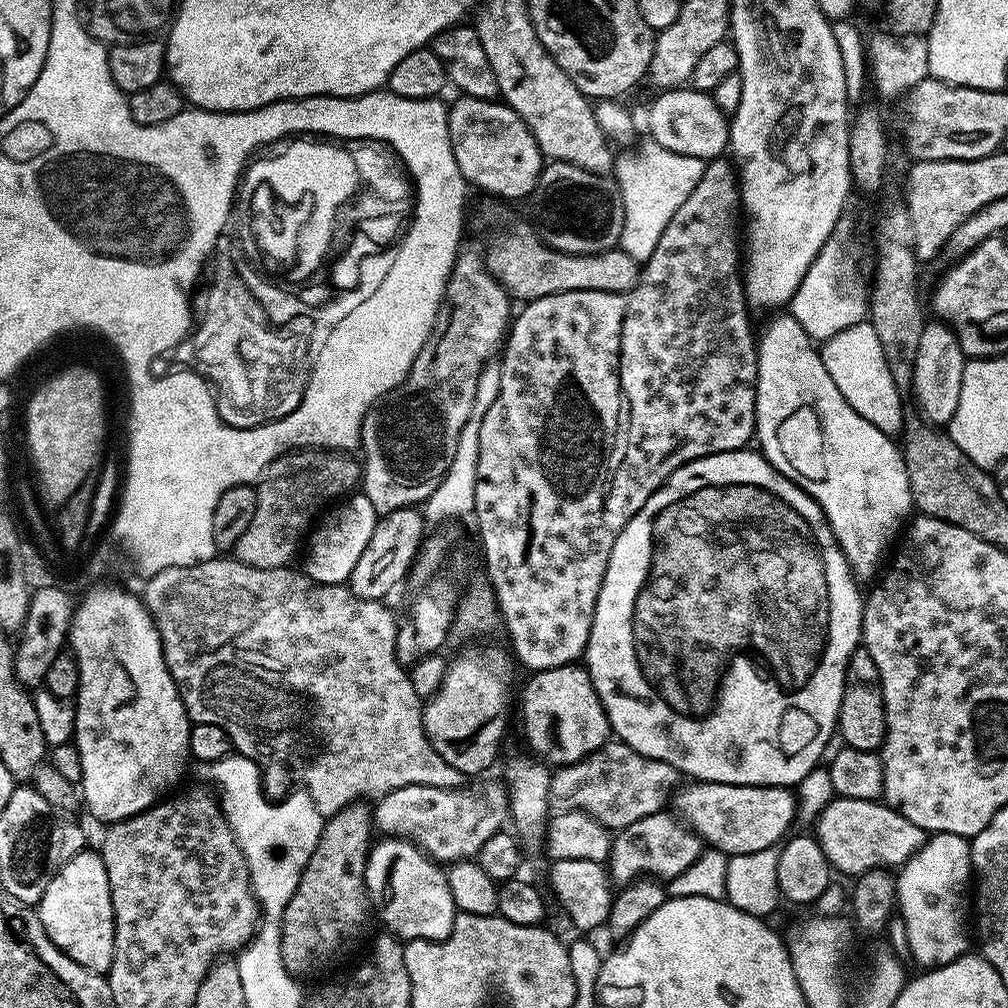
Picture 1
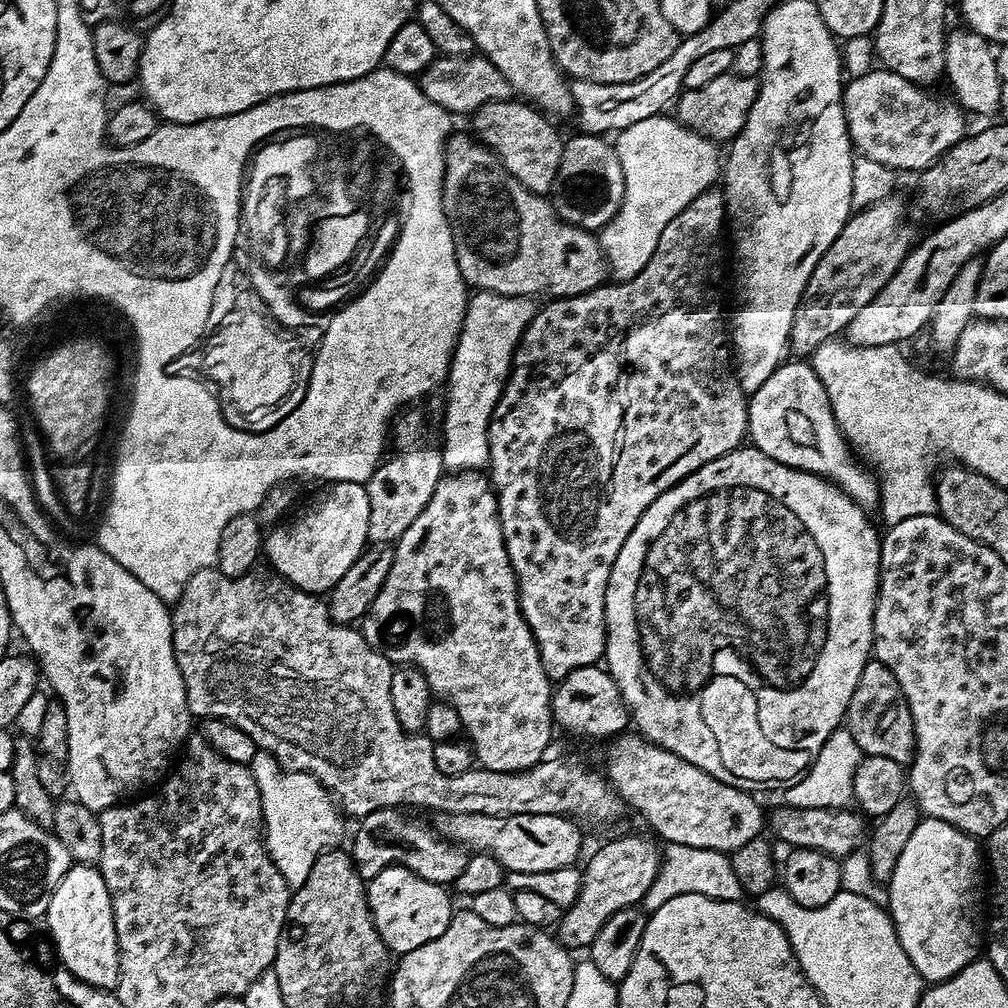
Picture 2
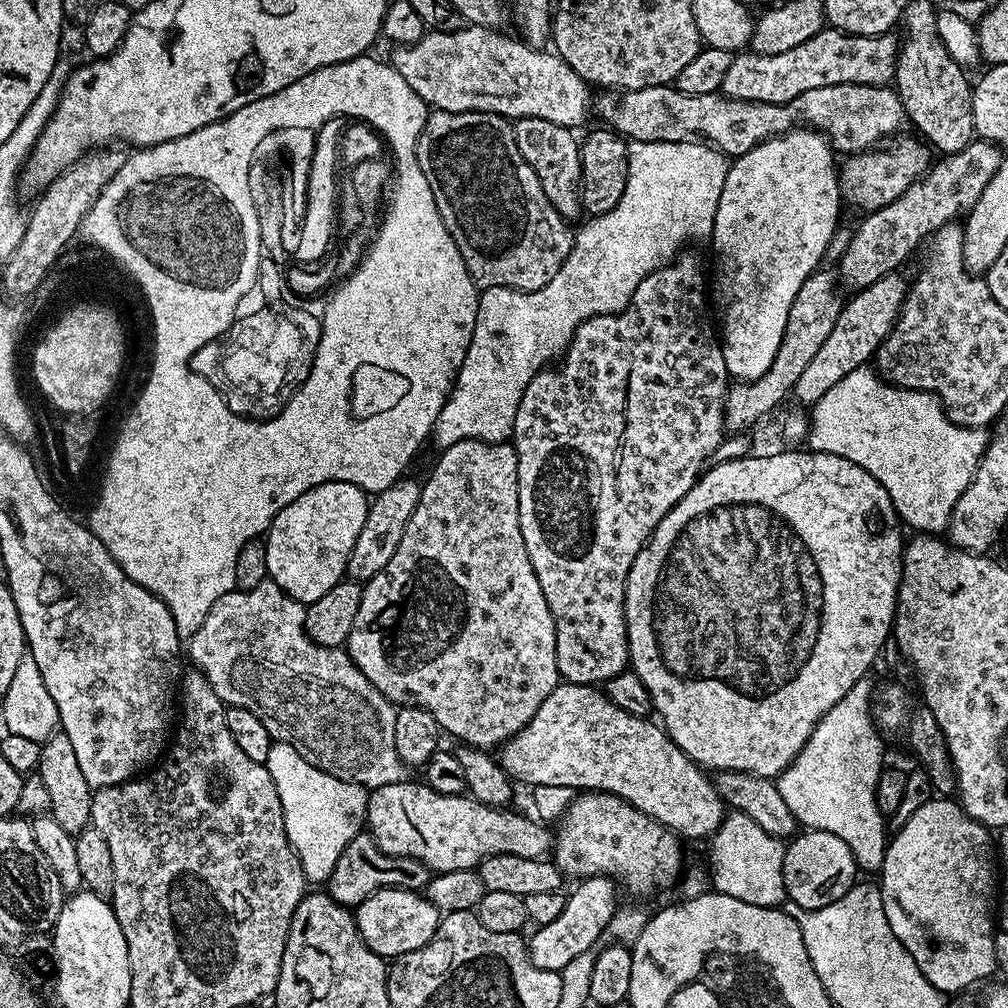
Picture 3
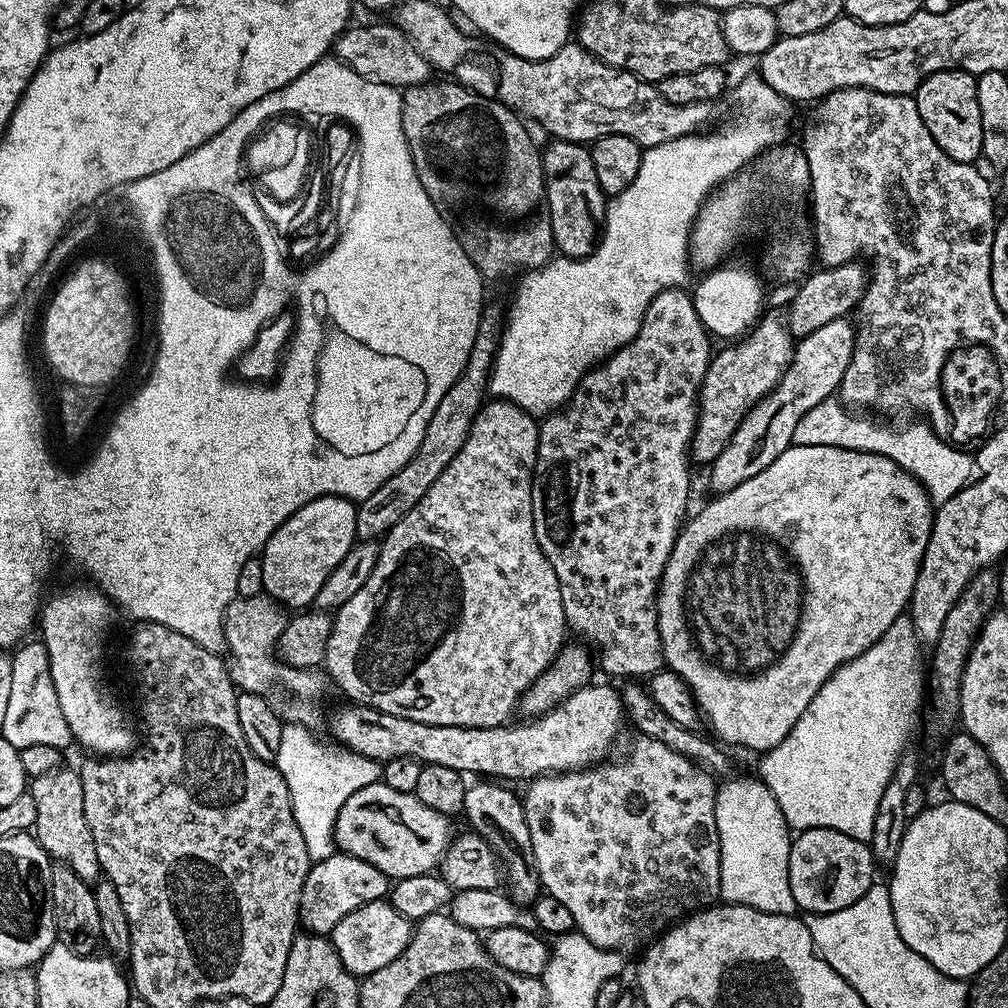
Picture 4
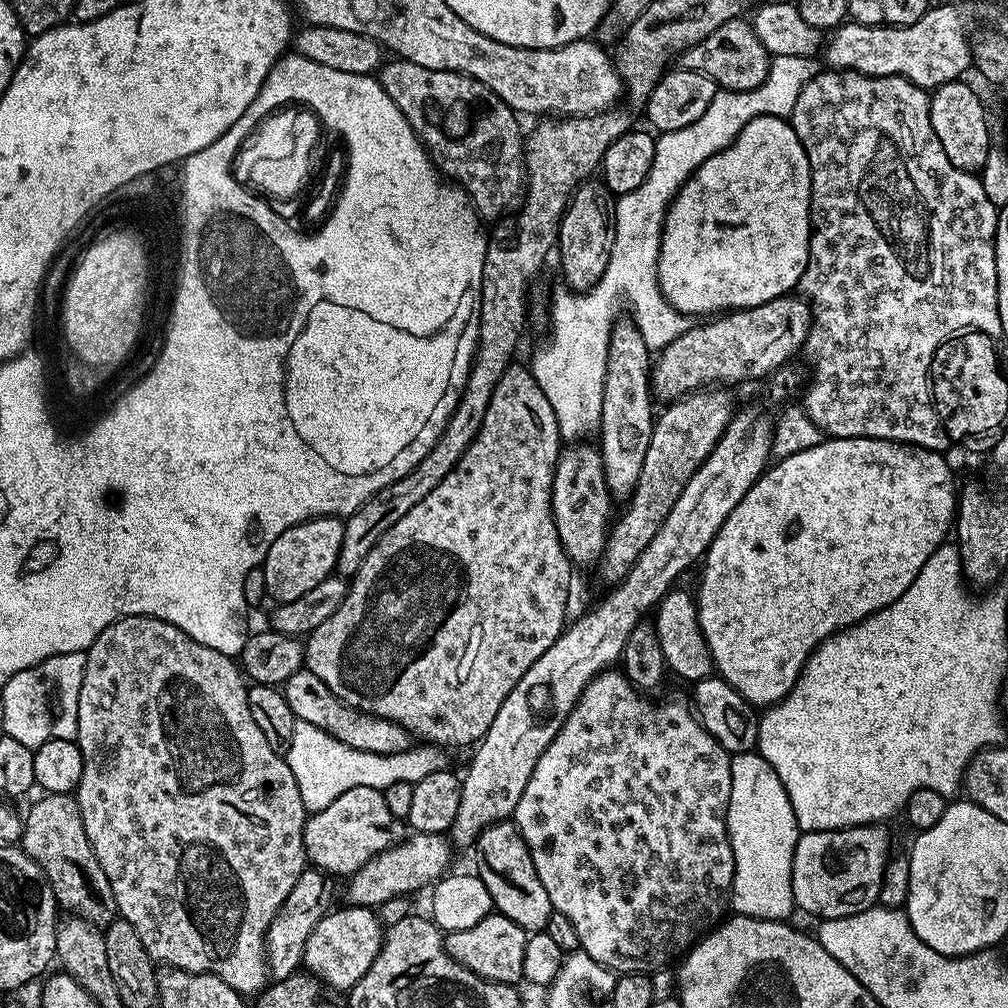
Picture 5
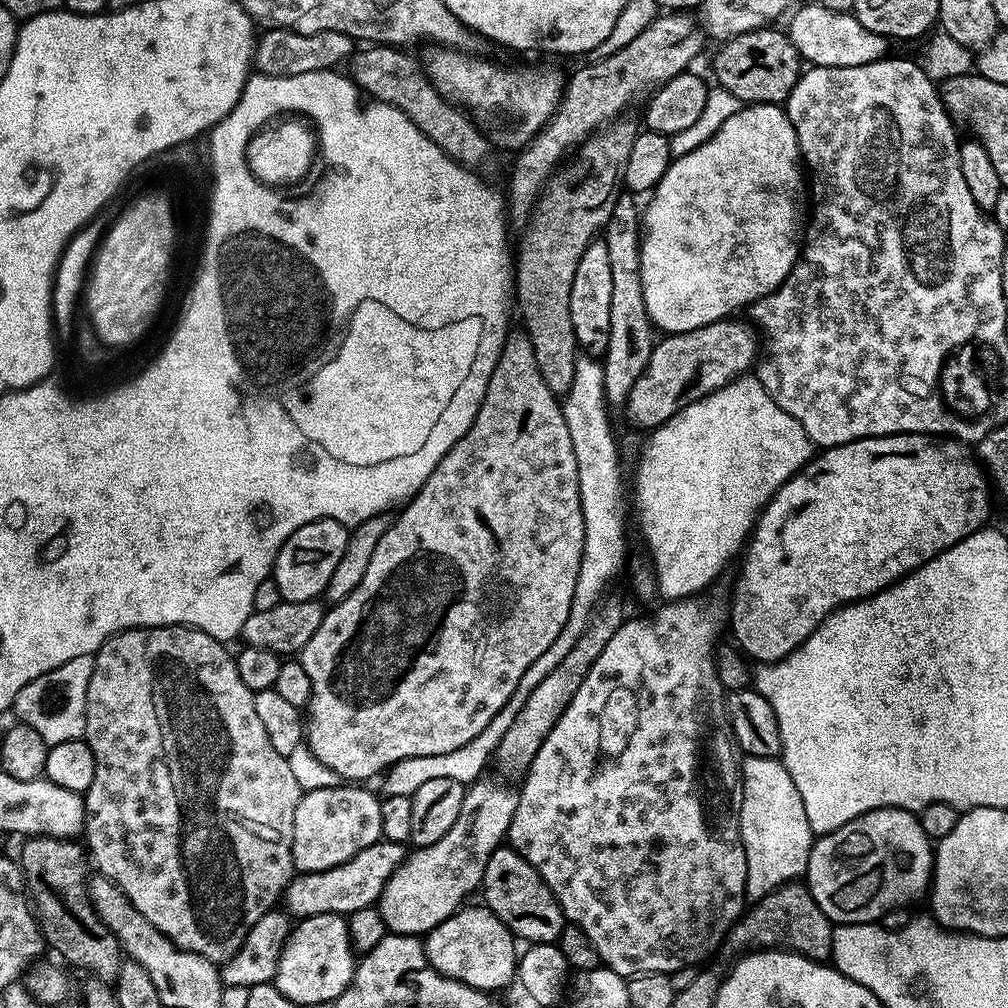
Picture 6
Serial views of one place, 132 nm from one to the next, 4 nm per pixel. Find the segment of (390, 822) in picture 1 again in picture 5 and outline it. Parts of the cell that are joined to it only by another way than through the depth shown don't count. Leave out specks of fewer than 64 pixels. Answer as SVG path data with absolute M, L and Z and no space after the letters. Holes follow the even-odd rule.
M319 870L304 871L294 890L290 890L286 902L282 902L280 913L274 922L270 922L264 939L264 952L268 956L268 970L273 981L279 982L297 975L298 969L303 965L306 938L310 938L314 926L318 926L320 919L333 907L328 880L329 877Z

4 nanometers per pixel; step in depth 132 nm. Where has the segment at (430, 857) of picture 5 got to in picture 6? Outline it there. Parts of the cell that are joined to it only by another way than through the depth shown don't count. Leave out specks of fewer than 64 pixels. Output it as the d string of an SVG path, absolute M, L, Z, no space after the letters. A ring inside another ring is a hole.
M381 838L366 846L366 850L358 850L354 858L330 870L301 872L293 875L292 881L284 890L283 907L296 918L318 914L338 914L346 918L354 910L373 907L379 901L390 874L398 870L405 855L405 845Z

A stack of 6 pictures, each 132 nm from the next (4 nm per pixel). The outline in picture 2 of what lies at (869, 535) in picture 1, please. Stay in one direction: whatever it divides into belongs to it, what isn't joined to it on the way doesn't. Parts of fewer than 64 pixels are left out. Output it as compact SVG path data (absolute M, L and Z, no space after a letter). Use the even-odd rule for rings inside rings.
M792 358L766 378L761 388L750 396L747 435L758 451L791 468L824 477L838 485L861 508L872 510L879 505L877 477L859 459L852 460L853 449L840 432L830 398L826 398L826 386L822 386L811 363Z

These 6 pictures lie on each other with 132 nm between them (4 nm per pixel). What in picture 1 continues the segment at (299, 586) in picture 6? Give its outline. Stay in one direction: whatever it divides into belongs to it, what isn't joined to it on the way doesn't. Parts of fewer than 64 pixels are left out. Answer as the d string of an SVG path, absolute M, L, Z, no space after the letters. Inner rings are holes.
M363 494L349 495L343 502L337 503L323 517L324 524L323 520L317 523L307 537L306 551L303 553L304 565L302 565L304 575L319 584L344 584L351 581L354 566L358 566L362 550L366 550L370 534L374 534L377 519L374 506L370 506L370 498L366 498Z

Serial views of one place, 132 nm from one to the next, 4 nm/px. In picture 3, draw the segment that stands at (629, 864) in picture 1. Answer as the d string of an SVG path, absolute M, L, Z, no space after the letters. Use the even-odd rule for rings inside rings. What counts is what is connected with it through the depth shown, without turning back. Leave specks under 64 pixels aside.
M590 876L579 881L580 884L565 899L562 914L554 918L554 922L546 922L535 929L536 933L527 937L526 943L528 953L534 962L542 970L559 972L578 954L586 954L593 951L601 943L604 935L604 927L612 920L612 916L618 910L616 904L616 892L618 885L616 881L609 880L606 876ZM597 943L597 944L596 944ZM596 944L596 945L595 945Z

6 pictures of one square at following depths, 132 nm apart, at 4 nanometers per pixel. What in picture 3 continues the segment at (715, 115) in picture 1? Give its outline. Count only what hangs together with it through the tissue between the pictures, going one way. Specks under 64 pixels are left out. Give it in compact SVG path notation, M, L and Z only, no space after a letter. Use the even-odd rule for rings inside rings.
M826 26L814 38L786 50L783 54L758 54L741 50L733 55L730 71L722 78L720 92L730 98L746 102L770 102L785 104L806 90L818 90L818 86L839 84L883 84L887 85L896 74L898 40L895 35L851 36Z

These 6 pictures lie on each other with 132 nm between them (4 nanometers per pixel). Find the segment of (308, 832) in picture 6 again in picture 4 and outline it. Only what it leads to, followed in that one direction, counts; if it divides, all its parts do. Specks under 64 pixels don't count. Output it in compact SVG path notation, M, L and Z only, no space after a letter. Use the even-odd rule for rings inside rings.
M377 782L362 786L346 798L346 806L338 810L334 834L339 851L362 858L362 862L370 862L370 866L378 866L382 874L397 881L432 872L439 865L454 839L452 824L449 817L430 810L415 792L393 790Z

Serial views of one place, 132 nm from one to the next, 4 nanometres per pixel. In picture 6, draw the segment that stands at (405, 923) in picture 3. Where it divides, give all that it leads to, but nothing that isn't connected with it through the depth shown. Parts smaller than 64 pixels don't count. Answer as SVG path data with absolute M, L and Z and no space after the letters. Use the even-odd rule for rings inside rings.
M318 914L303 917L297 924L300 925L289 931L288 940L278 958L275 986L283 996L290 998L290 1002L298 1002L302 1006L331 1005L347 990L358 963L347 919L338 914Z

